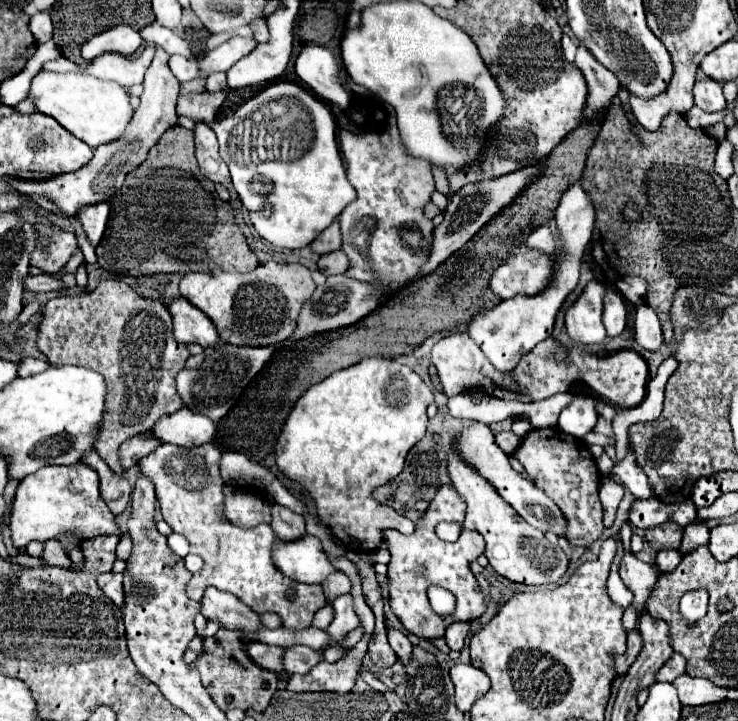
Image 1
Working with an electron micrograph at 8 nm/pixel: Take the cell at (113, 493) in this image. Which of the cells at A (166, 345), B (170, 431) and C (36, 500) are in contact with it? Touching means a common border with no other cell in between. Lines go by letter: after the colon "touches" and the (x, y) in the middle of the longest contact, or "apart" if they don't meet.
A: touches (106, 463)
B: apart
C: touches (98, 487)

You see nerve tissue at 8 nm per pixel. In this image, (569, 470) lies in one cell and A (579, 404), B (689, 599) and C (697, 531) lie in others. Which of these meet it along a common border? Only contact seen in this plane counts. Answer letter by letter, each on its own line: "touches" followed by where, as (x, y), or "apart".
A: touches (568, 433)
B: apart
C: apart

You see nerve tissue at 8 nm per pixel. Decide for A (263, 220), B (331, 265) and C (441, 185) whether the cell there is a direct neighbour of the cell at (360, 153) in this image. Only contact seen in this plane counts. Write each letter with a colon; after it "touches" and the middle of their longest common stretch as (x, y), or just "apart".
A: touches (349, 183)
B: touches (347, 259)
C: touches (432, 177)

